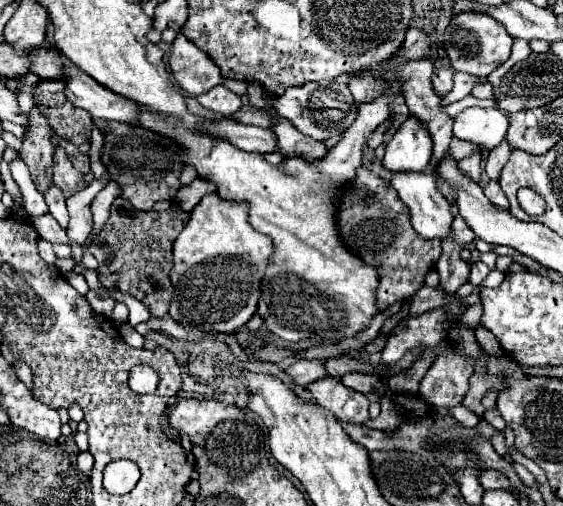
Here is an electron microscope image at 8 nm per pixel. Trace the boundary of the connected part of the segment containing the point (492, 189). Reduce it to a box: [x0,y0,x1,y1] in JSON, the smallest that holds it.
[485,180,509,208]

